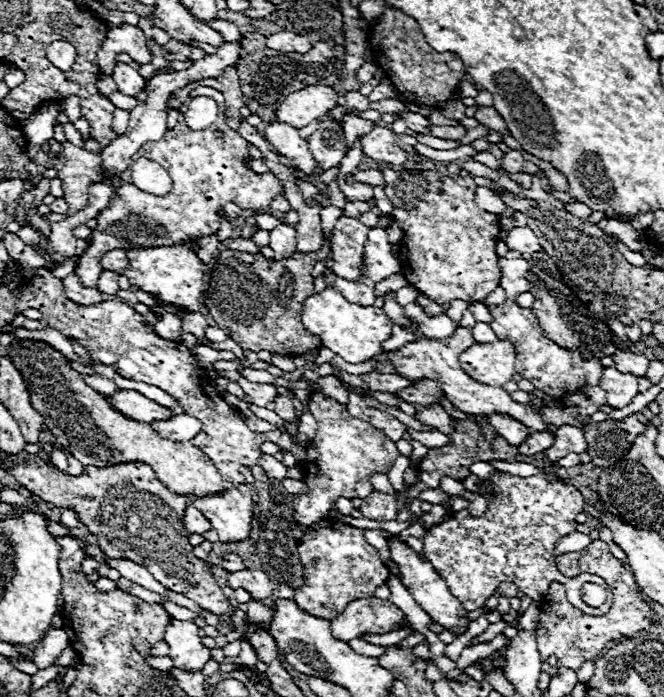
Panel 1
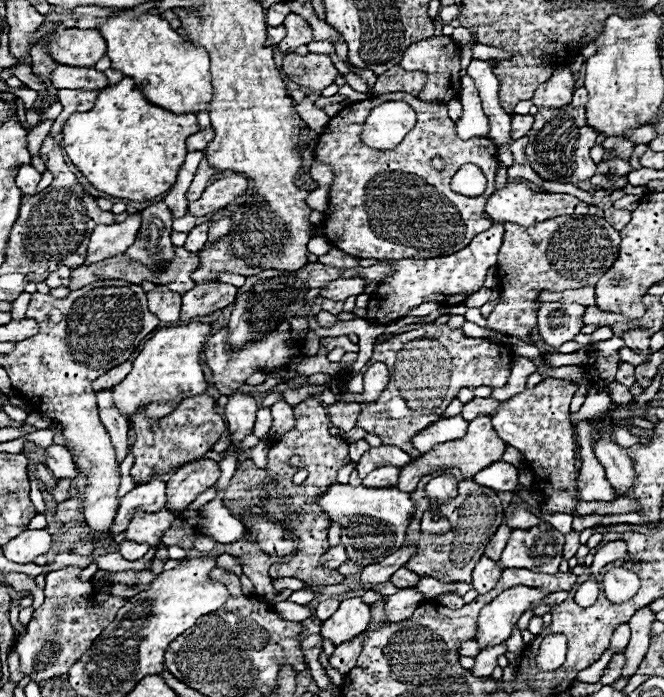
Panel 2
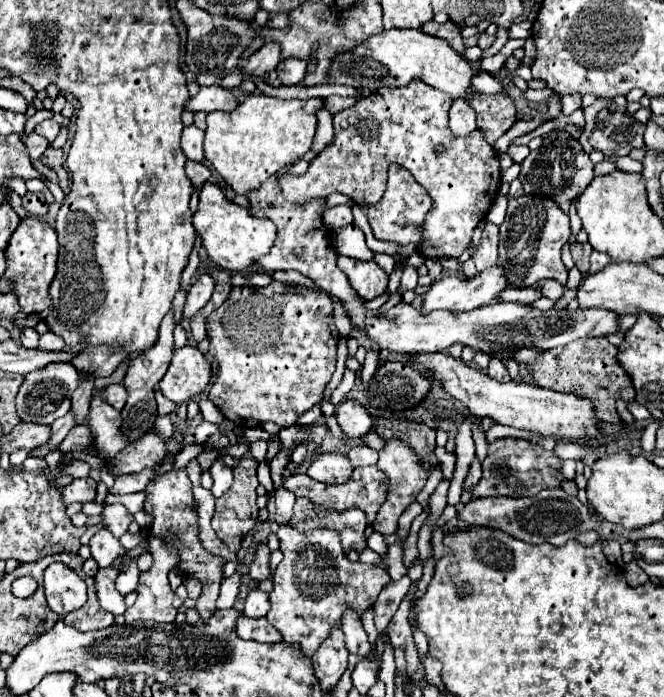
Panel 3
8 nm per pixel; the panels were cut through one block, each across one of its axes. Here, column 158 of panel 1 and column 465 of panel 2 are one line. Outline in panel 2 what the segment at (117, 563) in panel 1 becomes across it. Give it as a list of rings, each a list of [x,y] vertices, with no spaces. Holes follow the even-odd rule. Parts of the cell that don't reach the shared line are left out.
[[[421,577],[416,588],[428,600],[432,600],[432,598],[438,598],[442,594],[458,594],[458,596],[464,596],[472,588],[472,584],[442,584],[442,582],[432,577]]]

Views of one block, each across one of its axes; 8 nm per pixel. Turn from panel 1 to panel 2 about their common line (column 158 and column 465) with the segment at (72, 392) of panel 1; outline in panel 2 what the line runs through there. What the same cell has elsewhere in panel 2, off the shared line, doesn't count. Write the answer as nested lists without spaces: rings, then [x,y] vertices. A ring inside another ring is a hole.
[[[478,416],[476,420],[470,422],[468,434],[466,434],[464,438],[452,440],[452,442],[444,442],[444,444],[436,444],[430,452],[426,452],[426,454],[420,456],[418,460],[410,462],[408,466],[404,466],[402,472],[400,472],[400,478],[398,478],[398,486],[396,486],[396,488],[400,488],[402,492],[412,492],[412,490],[418,486],[418,482],[420,482],[422,476],[428,476],[428,474],[436,472],[438,468],[440,468],[440,470],[448,470],[448,468],[454,468],[454,466],[460,468],[460,472],[462,472],[462,476],[464,476],[466,480],[470,480],[470,478],[474,478],[480,470],[484,470],[484,468],[488,468],[490,464],[502,460],[504,448],[506,448],[506,444],[498,438],[496,430],[494,430],[492,424],[490,424],[490,418],[488,418],[488,416]]]

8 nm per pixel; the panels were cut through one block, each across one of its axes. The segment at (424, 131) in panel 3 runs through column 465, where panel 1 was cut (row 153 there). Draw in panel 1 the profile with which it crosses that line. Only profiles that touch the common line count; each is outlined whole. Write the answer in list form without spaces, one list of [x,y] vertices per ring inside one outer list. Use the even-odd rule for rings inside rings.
[[[200,86],[190,92],[190,100],[196,96],[210,96],[218,102],[218,118],[214,124],[210,124],[206,130],[194,132],[186,126],[186,122],[178,122],[176,128],[166,130],[166,136],[162,140],[144,144],[133,161],[138,158],[148,158],[152,162],[158,162],[172,178],[172,190],[166,196],[152,196],[148,192],[142,192],[138,188],[120,188],[114,200],[106,210],[100,212],[96,218],[96,228],[92,230],[92,244],[88,250],[80,256],[80,262],[76,266],[76,274],[84,288],[96,288],[96,282],[102,274],[100,260],[106,252],[114,248],[150,248],[150,246],[170,246],[170,244],[184,244],[186,240],[198,240],[210,234],[218,234],[220,230],[220,210],[226,202],[234,202],[236,206],[244,210],[262,212],[270,206],[270,202],[284,192],[280,180],[266,172],[256,174],[250,170],[244,160],[250,156],[248,142],[226,126],[224,116],[224,96],[222,92],[216,92],[214,88]],[[214,130],[218,130],[218,138],[214,136]],[[118,228],[130,228],[130,240],[128,234],[116,232]],[[118,236],[124,236],[124,240],[118,242]],[[120,244],[120,246],[118,246]]]

